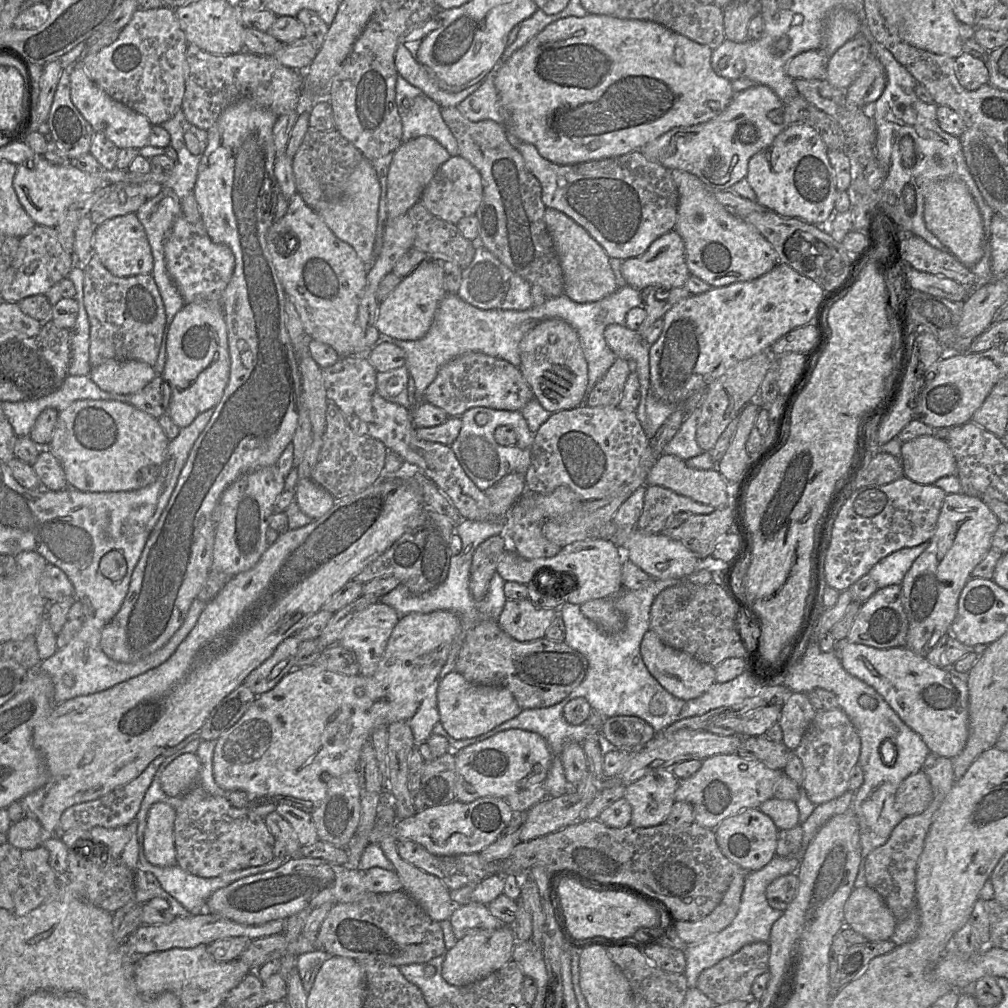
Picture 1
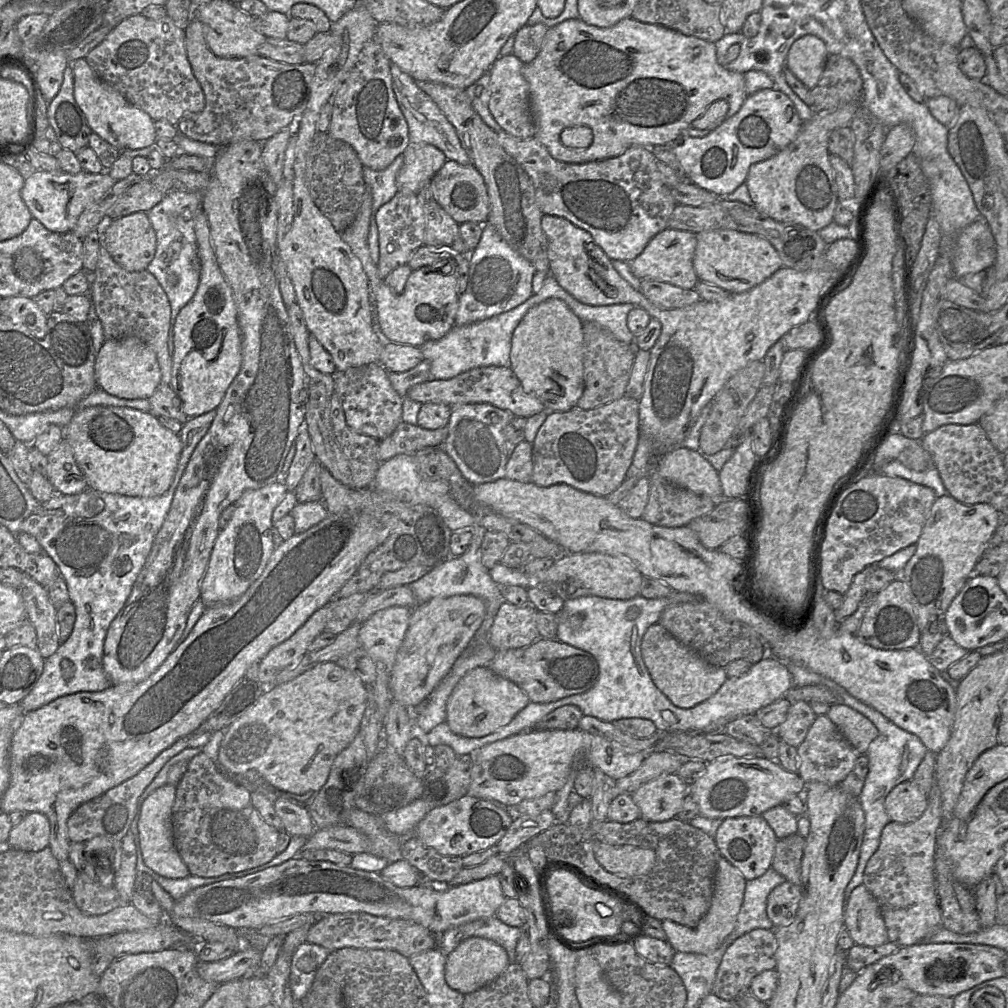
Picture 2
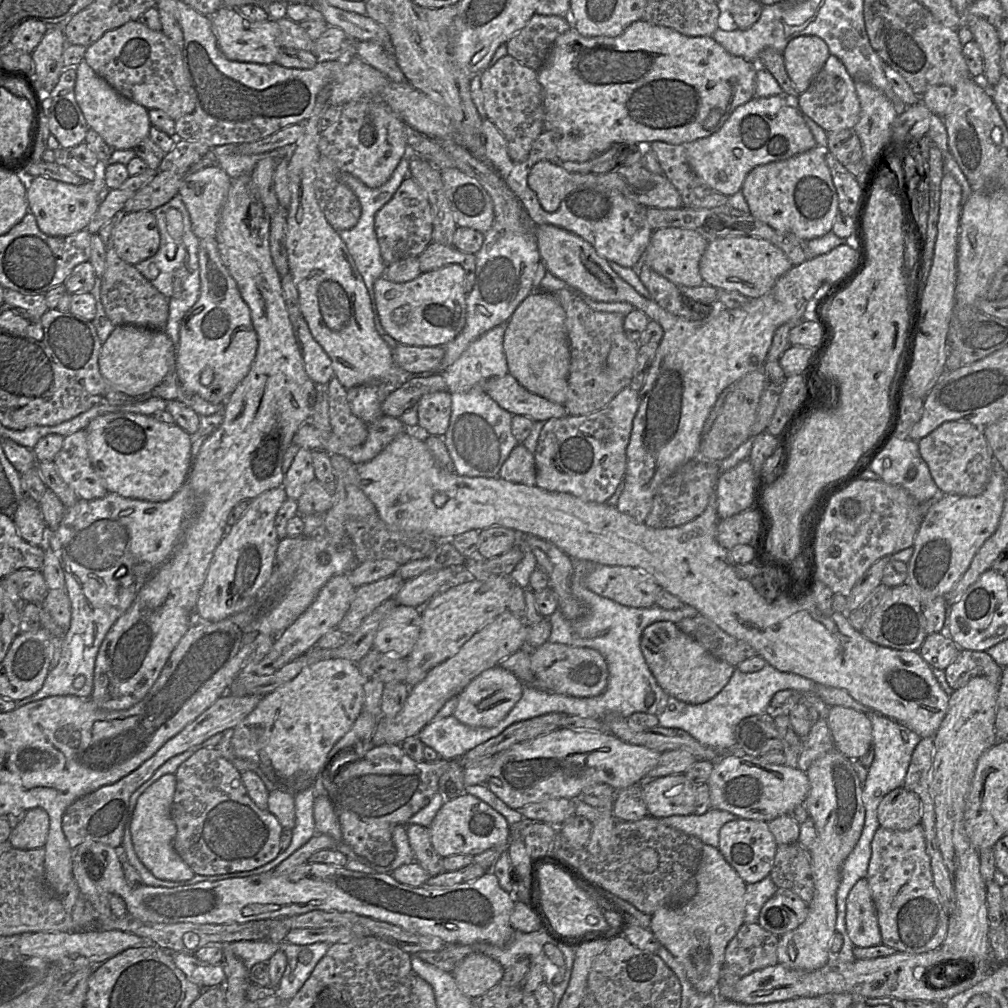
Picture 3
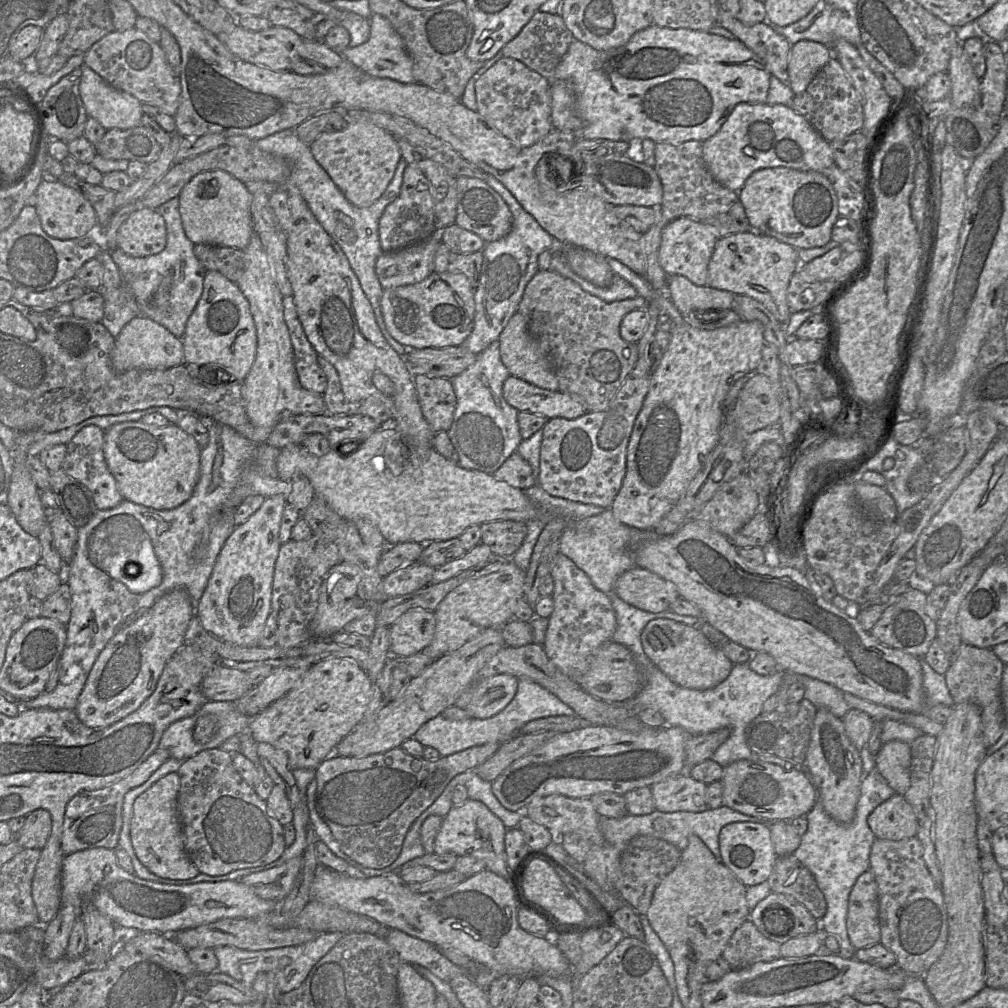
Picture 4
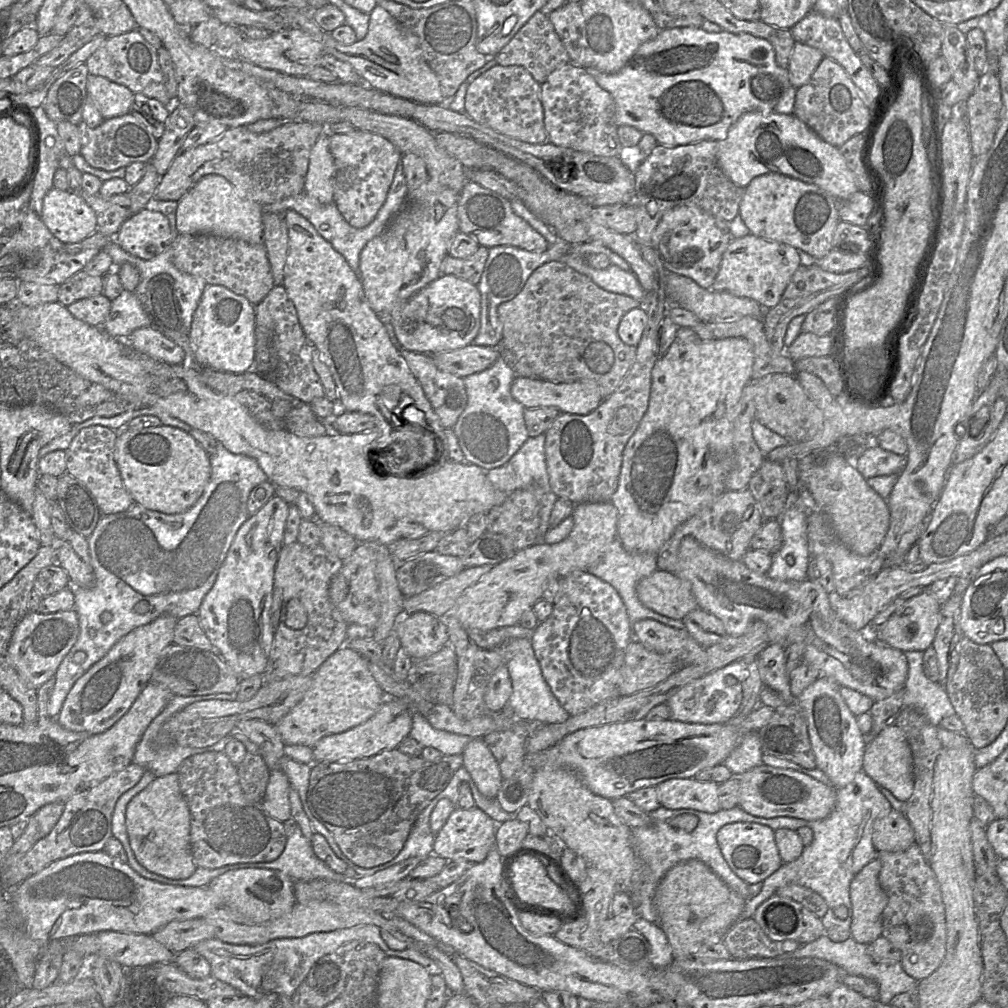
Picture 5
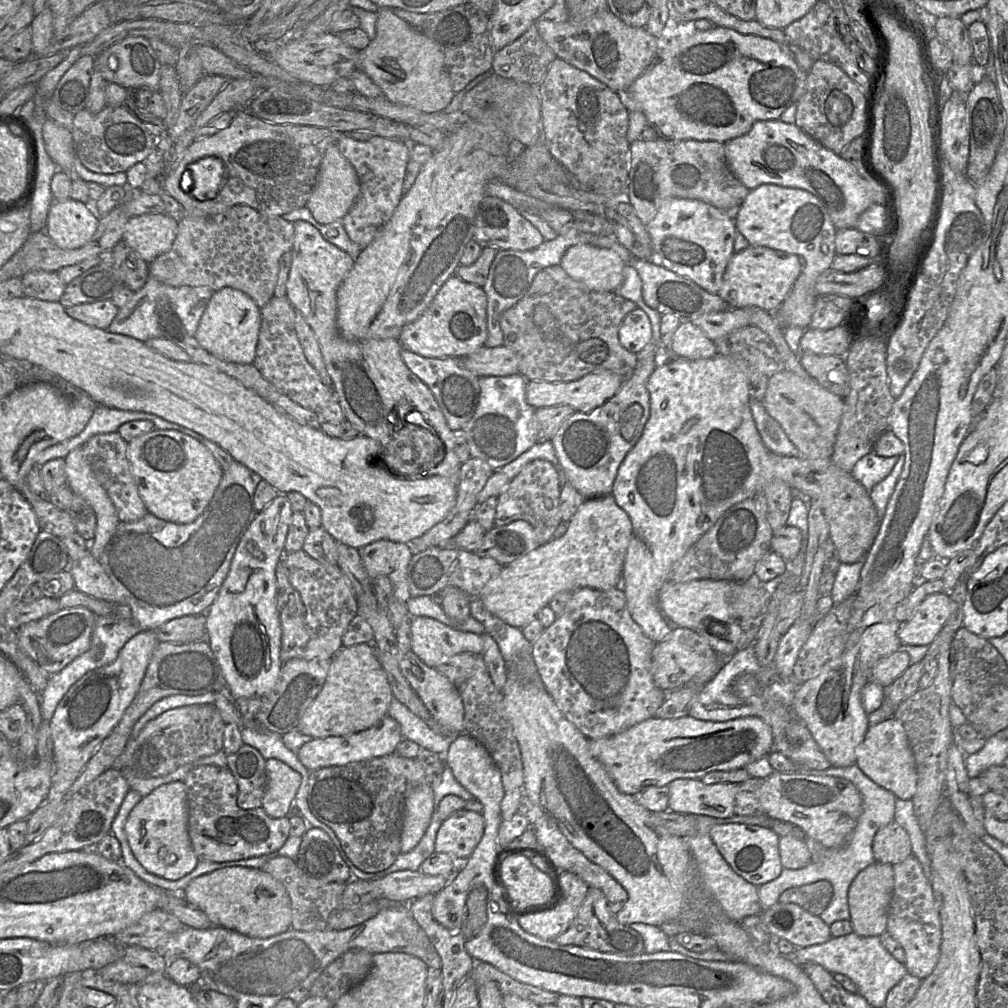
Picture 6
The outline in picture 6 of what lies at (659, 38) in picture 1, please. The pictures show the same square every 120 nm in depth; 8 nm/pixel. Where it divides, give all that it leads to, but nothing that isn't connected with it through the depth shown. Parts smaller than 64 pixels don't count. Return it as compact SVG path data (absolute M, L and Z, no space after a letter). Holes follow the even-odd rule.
M715 26L709 30L695 30L680 33L666 40L659 39L659 49L652 64L640 75L625 92L619 92L623 105L628 111L641 111L647 118L648 126L651 126L657 137L665 140L699 140L717 141L725 143L731 139L740 137L750 131L753 124L761 120L778 120L782 113L791 105L797 103L806 90L808 73L803 71L796 63L790 45L781 45L771 39L756 35L746 35L735 30Z

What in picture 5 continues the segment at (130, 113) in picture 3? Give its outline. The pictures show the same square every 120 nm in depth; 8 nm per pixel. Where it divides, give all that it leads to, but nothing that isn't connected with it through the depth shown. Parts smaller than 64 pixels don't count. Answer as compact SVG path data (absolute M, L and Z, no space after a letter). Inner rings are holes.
M89 74L86 90L103 119L128 114L135 103L134 93L130 89L102 76Z

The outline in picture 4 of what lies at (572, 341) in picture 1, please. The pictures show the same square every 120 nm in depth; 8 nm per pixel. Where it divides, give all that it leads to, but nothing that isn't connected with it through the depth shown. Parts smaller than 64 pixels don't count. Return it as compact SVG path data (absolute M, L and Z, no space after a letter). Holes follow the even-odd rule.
M516 311L499 336L500 358L509 373L537 387L556 391L559 389L558 379L549 359L546 343L533 337L528 330L528 319Z

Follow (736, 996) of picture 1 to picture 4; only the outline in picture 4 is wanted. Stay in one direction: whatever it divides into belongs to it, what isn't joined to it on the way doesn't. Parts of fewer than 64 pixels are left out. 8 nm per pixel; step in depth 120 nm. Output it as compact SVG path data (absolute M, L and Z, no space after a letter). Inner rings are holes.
M747 919L735 930L722 956L731 969L743 969L757 962L771 962L781 958L780 947L780 943L764 936Z

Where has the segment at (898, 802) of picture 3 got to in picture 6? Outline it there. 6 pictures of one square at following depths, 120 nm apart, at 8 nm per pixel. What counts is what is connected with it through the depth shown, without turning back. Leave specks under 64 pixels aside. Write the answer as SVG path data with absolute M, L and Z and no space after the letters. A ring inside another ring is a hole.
M895 820L880 828L873 839L875 862L895 865L911 855L911 841L906 830Z

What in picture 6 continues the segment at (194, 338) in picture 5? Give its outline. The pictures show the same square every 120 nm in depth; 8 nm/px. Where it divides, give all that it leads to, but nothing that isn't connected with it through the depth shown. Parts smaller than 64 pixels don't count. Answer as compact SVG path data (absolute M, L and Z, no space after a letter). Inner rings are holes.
M224 287L213 293L200 319L194 338L211 355L236 364L252 364L256 356L261 313L257 304L243 292Z

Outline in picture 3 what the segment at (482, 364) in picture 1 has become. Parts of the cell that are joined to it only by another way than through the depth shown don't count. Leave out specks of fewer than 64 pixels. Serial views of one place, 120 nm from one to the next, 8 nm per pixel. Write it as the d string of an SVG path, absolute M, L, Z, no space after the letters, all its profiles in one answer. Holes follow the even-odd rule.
M441 373L412 377L388 394L381 405L382 413L399 418L404 411L414 407L424 394L444 390L447 386ZM509 373L488 379L484 384L484 390L500 407L512 415L527 416L535 422L545 422L550 418L568 415L564 405L528 391Z

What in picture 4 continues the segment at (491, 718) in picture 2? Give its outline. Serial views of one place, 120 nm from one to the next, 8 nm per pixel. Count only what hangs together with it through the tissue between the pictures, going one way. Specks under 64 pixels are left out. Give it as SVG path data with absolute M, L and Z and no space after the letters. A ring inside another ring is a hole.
M497 674L476 682L472 699L464 709L470 718L487 719L502 711L514 698L518 678L511 674Z

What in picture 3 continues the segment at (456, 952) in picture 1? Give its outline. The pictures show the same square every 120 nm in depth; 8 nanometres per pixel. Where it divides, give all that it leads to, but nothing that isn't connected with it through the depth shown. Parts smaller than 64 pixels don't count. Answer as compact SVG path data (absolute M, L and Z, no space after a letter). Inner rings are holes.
M474 953L459 961L451 974L458 988L468 997L474 998L497 985L503 977L504 969L497 960Z

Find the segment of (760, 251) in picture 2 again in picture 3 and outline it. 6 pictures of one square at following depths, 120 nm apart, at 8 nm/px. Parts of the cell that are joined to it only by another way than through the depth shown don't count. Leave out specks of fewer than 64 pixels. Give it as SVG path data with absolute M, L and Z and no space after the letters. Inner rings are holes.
M726 236L709 241L699 262L704 283L726 291L737 291L758 298L774 286L776 280L792 268L786 254L771 242L750 236Z

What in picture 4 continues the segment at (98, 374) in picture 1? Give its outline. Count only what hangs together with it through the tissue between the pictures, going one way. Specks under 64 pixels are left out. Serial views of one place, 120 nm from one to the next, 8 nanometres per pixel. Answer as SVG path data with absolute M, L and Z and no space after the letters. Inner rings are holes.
M138 315L129 321L115 338L111 354L114 370L123 373L132 369L160 370L184 364L184 347L181 338L175 337L154 320Z

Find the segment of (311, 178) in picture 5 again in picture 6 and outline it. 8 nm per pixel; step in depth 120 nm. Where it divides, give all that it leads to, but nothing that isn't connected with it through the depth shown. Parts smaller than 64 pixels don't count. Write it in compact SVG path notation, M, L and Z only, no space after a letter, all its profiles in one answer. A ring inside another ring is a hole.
M336 142L331 143L322 158L313 192L307 201L307 208L314 219L320 224L330 224L348 213L360 192L360 183L356 171L337 148Z

